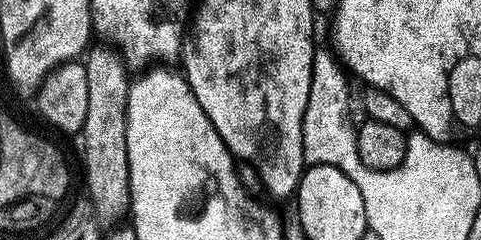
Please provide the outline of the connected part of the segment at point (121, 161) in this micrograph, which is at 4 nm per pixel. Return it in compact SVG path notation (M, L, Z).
M97 42L85 54L86 83L89 100L86 121L80 133L86 145L86 181L89 198L95 203L101 222L119 224L131 206L129 193L129 159L126 153L126 121L131 87L130 71L120 52L111 44Z

